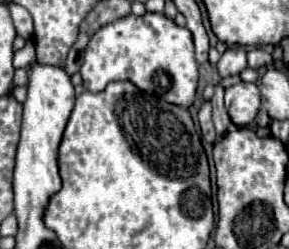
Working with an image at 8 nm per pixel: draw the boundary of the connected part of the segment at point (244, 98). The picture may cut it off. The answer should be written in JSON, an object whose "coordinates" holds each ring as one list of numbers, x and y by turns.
{"coordinates":[[239,83,225,89,225,107,237,127,251,125,259,111,259,105,261,97,255,83]]}

